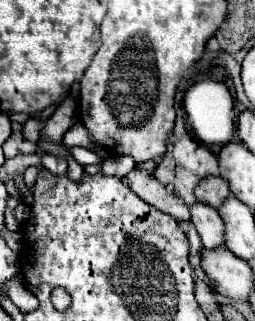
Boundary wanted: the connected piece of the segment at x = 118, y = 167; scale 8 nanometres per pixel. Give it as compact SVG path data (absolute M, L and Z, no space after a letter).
M120 155L120 157L108 157L102 163L102 173L106 175L114 175L114 177L126 177L132 169L136 167L134 159L130 155Z

